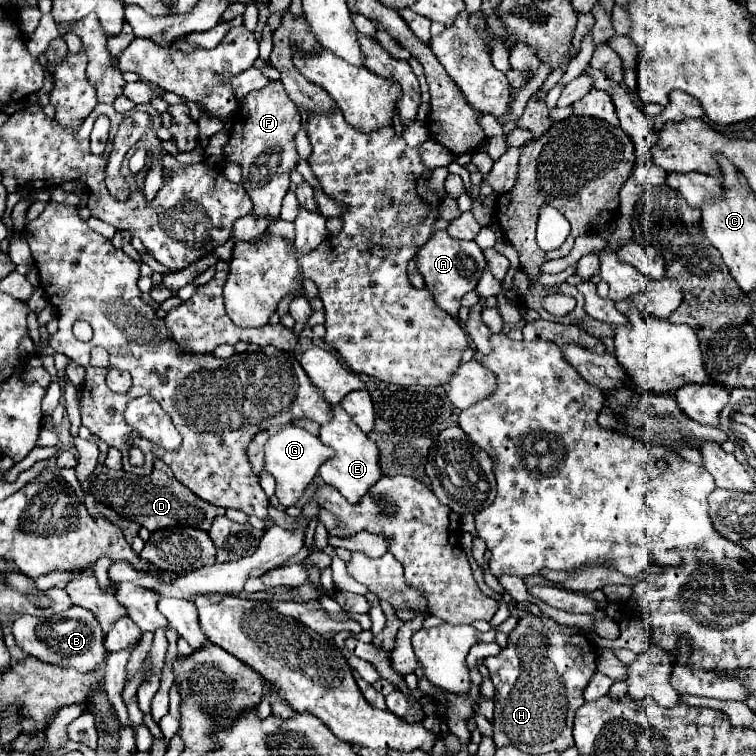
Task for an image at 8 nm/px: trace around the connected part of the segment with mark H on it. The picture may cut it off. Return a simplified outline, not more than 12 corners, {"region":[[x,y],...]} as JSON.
{"region":[[524,615],[484,665],[494,745],[574,745],[596,671],[578,627]]}

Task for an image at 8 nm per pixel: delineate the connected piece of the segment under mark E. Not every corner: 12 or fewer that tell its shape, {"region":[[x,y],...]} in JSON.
{"region":[[334,407],[320,477],[350,503],[382,477],[378,445]]}

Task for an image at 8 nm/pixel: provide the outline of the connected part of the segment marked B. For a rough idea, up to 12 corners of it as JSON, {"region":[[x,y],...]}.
{"region":[[88,609],[52,619],[20,615],[16,643],[80,673],[106,661],[104,631]]}

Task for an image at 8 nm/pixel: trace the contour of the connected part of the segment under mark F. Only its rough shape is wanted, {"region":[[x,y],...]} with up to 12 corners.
{"region":[[282,81],[244,97],[224,157],[280,217],[300,113]]}

